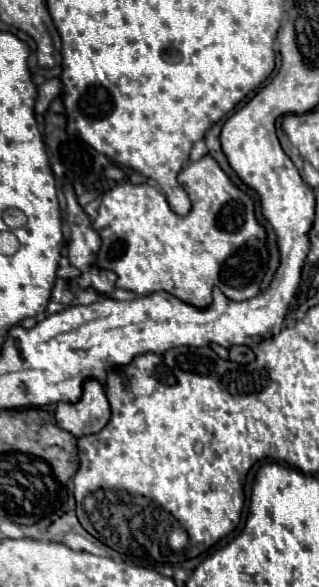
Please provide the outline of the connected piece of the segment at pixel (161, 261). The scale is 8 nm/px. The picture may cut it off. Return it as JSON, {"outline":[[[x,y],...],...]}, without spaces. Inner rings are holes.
{"outline":[[[205,155],[199,161],[183,167],[179,173],[179,183],[187,189],[193,203],[193,209],[185,217],[175,215],[165,195],[147,183],[119,183],[115,189],[103,195],[99,215],[93,223],[93,229],[101,237],[101,251],[97,257],[99,267],[115,271],[117,285],[137,295],[167,291],[195,307],[209,305],[213,287],[219,287],[233,301],[247,301],[259,295],[261,267],[265,277],[269,265],[269,249],[267,231],[255,217],[253,199],[247,193],[243,193],[237,185],[233,185],[233,181],[225,175],[225,171],[211,155]]]}

